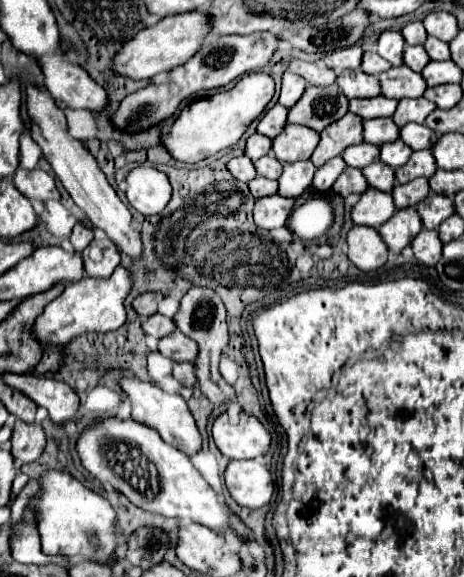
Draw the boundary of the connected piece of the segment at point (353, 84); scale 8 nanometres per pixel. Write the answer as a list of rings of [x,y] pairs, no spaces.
[[[352,69],[352,71],[342,71],[336,79],[340,85],[342,93],[348,99],[354,97],[378,97],[380,95],[380,81],[374,75],[362,73],[362,69]]]

